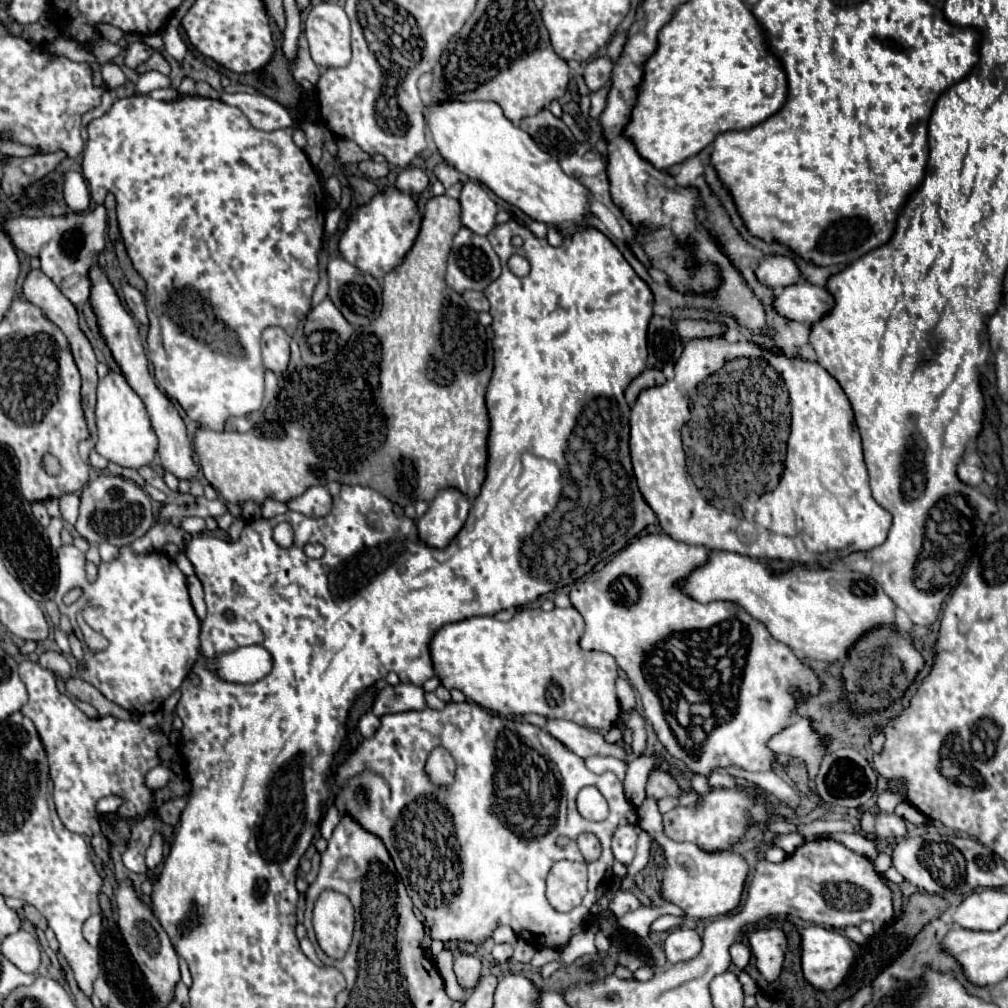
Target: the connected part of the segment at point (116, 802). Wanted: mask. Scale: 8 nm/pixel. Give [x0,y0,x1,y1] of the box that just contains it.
[97,795,123,817]

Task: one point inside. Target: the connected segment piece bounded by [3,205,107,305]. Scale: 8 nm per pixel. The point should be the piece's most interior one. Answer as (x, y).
(68, 245)

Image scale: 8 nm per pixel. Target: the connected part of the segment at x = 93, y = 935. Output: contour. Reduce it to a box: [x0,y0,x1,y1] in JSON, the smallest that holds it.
[83,915,101,947]

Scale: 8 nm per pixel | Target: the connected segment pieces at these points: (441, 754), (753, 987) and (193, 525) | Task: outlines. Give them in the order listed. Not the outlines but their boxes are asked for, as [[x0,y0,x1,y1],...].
[[425,747,455,785],[738,971,759,995],[183,517,205,535]]

